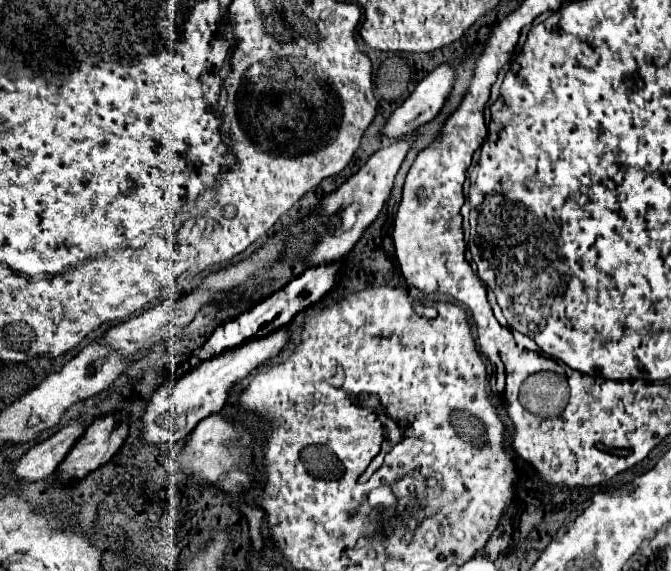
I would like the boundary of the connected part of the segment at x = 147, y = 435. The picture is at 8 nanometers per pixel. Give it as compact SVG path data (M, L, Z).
M276 330L264 338L252 340L242 344L240 348L228 350L222 356L202 362L198 368L194 368L192 372L188 372L182 380L176 382L174 390L172 390L172 404L168 412L156 412L156 404L152 404L152 398L146 406L146 412L142 416L142 440L146 444L174 444L182 438L186 438L200 420L216 414L222 410L228 390L242 380L244 376L248 376L252 370L256 370L264 360L276 356L282 346L288 342L288 336L284 330Z

